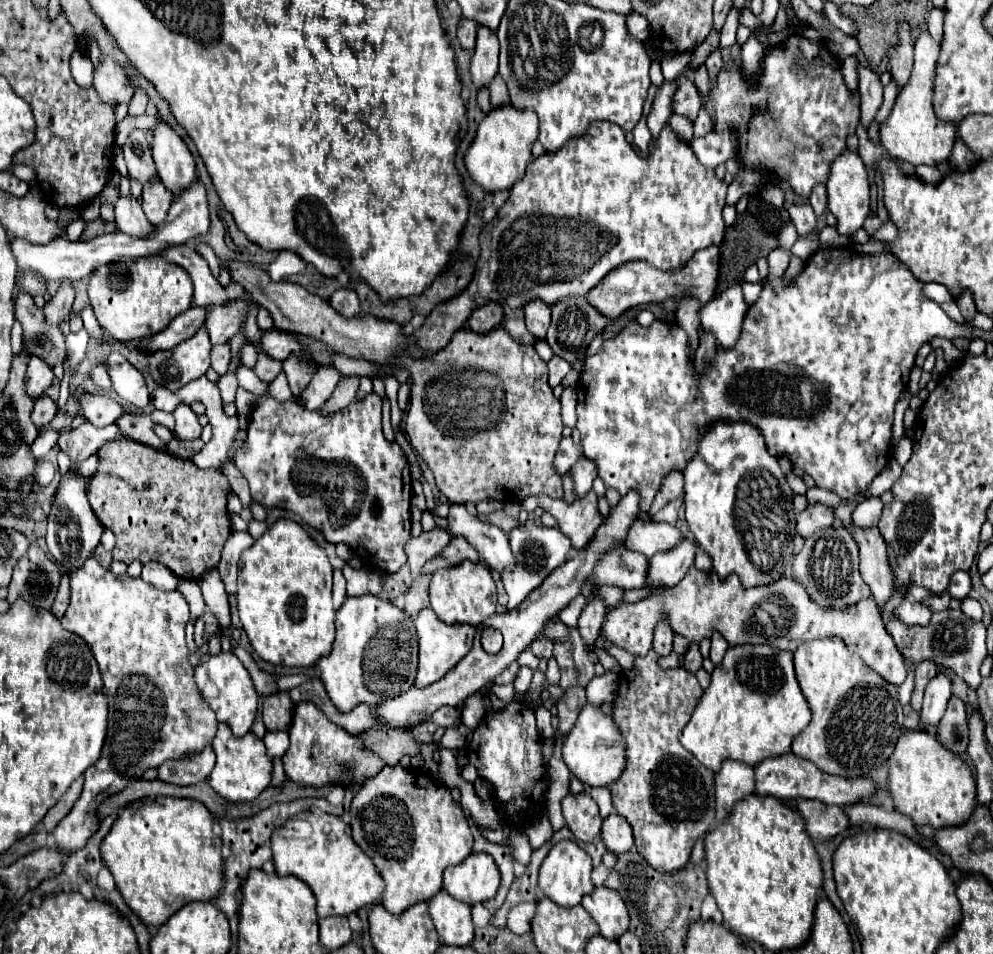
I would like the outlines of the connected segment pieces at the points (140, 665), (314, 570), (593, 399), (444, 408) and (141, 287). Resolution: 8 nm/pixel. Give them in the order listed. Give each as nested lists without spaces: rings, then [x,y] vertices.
[[[92,558],[70,576],[70,592],[72,598],[62,626],[78,634],[90,646],[100,666],[104,680],[102,692],[108,698],[108,736],[100,760],[84,772],[84,790],[72,812],[52,832],[54,846],[62,848],[66,854],[82,848],[90,834],[94,834],[94,828],[98,828],[98,806],[102,800],[124,790],[128,782],[142,778],[148,768],[158,768],[162,762],[178,760],[190,752],[202,752],[202,748],[212,742],[218,726],[214,712],[210,712],[210,706],[204,702],[194,682],[194,666],[190,664],[190,650],[186,646],[190,610],[178,590],[164,592],[142,582],[142,578],[130,578],[128,574],[116,576]]]
[[[278,520],[272,528],[268,528],[268,532],[258,538],[254,542],[252,548],[248,548],[246,552],[242,552],[240,556],[240,568],[238,568],[238,592],[236,592],[236,600],[238,600],[238,614],[240,614],[240,622],[246,630],[246,636],[254,648],[254,652],[268,664],[274,664],[274,666],[288,666],[288,668],[294,668],[294,666],[302,666],[302,668],[308,668],[312,666],[318,658],[322,658],[324,654],[330,654],[330,648],[332,648],[332,642],[334,642],[334,608],[332,608],[332,566],[328,562],[328,556],[324,552],[324,548],[320,548],[306,532],[300,524],[296,524],[294,520]]]
[[[820,248],[816,250],[804,264],[804,270],[798,274],[794,284],[786,284],[782,278],[780,280],[764,280],[764,288],[758,296],[758,300],[748,308],[744,316],[744,326],[742,326],[742,336],[738,338],[738,344],[734,348],[728,348],[726,352],[716,352],[714,358],[710,360],[710,366],[702,372],[696,374],[696,368],[692,364],[690,356],[690,344],[686,330],[678,324],[668,324],[662,320],[652,322],[650,326],[640,326],[638,322],[630,322],[624,326],[614,338],[606,340],[602,344],[602,350],[594,356],[590,356],[584,364],[584,372],[578,380],[576,394],[578,394],[578,424],[576,428],[580,430],[582,444],[584,444],[584,456],[592,460],[598,468],[598,476],[604,480],[606,488],[616,488],[622,496],[628,494],[628,490],[640,492],[640,512],[646,514],[664,482],[664,478],[674,472],[674,470],[684,470],[686,464],[692,460],[692,456],[698,452],[698,440],[702,438],[704,430],[712,426],[714,422],[750,422],[760,430],[764,436],[766,448],[772,456],[788,456],[794,466],[802,468],[806,474],[810,474],[816,482],[818,488],[830,490],[838,494],[840,498],[852,498],[860,490],[866,490],[874,476],[880,474],[880,470],[886,466],[890,460],[890,438],[892,438],[892,420],[894,420],[894,406],[898,398],[902,396],[910,370],[914,366],[916,352],[924,342],[930,342],[934,338],[960,338],[966,334],[962,326],[952,322],[944,310],[930,298],[922,294],[924,282],[918,280],[894,254],[862,254],[852,248]]]
[[[500,326],[488,334],[458,330],[444,350],[424,360],[404,356],[398,362],[406,366],[412,378],[412,398],[404,428],[406,436],[432,470],[438,490],[452,504],[478,500],[520,502],[530,494],[546,494],[550,498],[564,496],[562,476],[552,468],[564,428],[560,400],[554,398],[548,386],[548,366],[536,354],[534,346],[514,342],[506,328]]]
[[[148,256],[100,266],[90,276],[88,294],[98,324],[112,338],[134,342],[160,332],[178,314],[192,306],[192,280],[184,268],[164,260],[162,256]]]

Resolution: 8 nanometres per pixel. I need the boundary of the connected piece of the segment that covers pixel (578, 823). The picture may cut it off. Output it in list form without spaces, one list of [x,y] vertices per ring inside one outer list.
[[[588,792],[568,794],[564,798],[562,814],[568,822],[568,828],[578,840],[594,842],[596,838],[600,838],[602,818],[598,814],[598,804],[592,800]]]

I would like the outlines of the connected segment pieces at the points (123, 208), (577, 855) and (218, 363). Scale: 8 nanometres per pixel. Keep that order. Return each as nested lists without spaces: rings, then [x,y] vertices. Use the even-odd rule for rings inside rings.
[[[120,196],[114,206],[114,212],[116,212],[118,230],[122,230],[126,234],[146,236],[154,228],[142,214],[142,208],[140,208],[140,204],[136,204],[134,196]]]
[[[570,840],[558,842],[548,852],[548,856],[544,858],[544,864],[540,868],[538,886],[558,906],[566,906],[566,908],[578,906],[580,900],[582,900],[582,896],[586,896],[586,894],[590,894],[594,890],[594,882],[592,882],[592,860],[590,860],[590,856],[582,848],[578,848],[574,842],[570,842]]]
[[[218,344],[212,348],[212,368],[224,376],[228,372],[228,364],[230,364],[232,352],[230,352],[230,344]]]

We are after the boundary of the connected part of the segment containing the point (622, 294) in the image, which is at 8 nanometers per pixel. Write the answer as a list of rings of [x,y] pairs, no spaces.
[[[718,246],[698,250],[686,264],[686,268],[682,268],[680,272],[662,272],[646,260],[632,260],[630,264],[620,264],[618,268],[614,268],[614,272],[610,272],[610,276],[606,276],[606,280],[602,280],[602,284],[588,292],[588,300],[606,318],[618,318],[632,306],[650,304],[676,296],[694,296],[706,302],[716,296],[714,288],[718,288]]]

